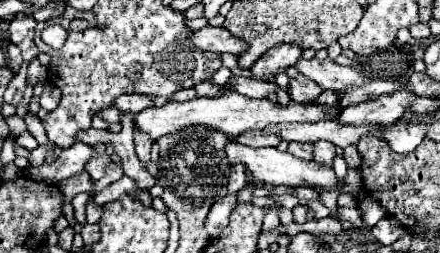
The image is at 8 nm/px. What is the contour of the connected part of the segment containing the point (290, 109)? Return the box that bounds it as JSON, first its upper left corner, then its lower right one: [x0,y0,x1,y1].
[135,91,333,141]

